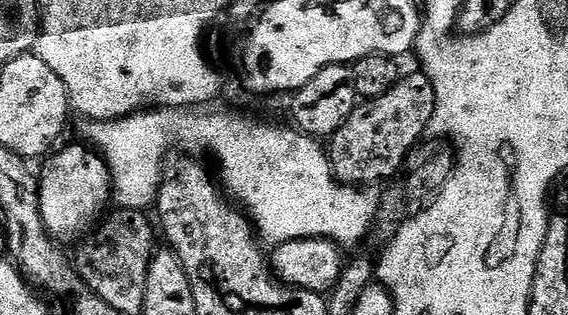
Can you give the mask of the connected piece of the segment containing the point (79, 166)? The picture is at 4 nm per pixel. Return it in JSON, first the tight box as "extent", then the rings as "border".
{"extent":[39,146,113,241],"border":[[[62,146],[44,160],[45,168],[39,171],[39,205],[43,221],[49,234],[58,241],[80,240],[88,236],[98,220],[106,214],[105,206],[109,199],[111,203],[113,180],[109,178],[109,167],[92,146],[84,146]]]}

